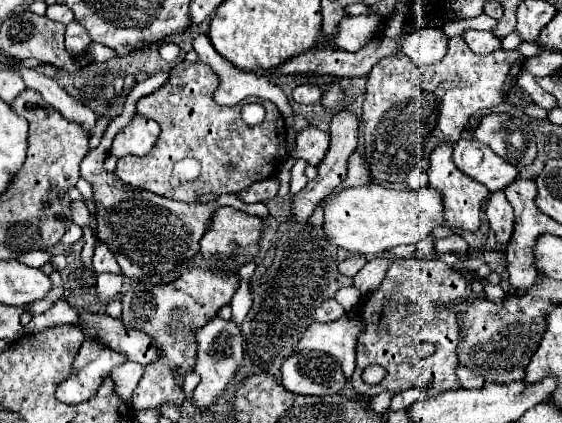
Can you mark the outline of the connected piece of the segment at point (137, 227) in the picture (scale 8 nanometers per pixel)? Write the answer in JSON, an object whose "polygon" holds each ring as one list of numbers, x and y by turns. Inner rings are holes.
{"polygon":[[128,94,124,102,124,112,108,126,100,146,92,150,80,164,80,174,92,184,94,188,94,204,96,204,96,226,98,226,98,240,106,242,110,252,116,254,116,260,124,272,124,276,132,280,142,280,152,274,166,274,178,268,180,264,186,264,194,258,196,252,200,252,200,238,206,232,210,224,210,216,214,208,218,206,232,206,238,210,244,210,254,216,268,216,268,206,258,204,244,204,234,194,222,194,212,204,186,204,168,200,164,196,156,196,148,190,132,188,124,184,116,174,106,172,104,158,108,156,108,150,112,146,114,136,118,130,122,130,126,124,130,124,132,114,136,112,138,94]]}

